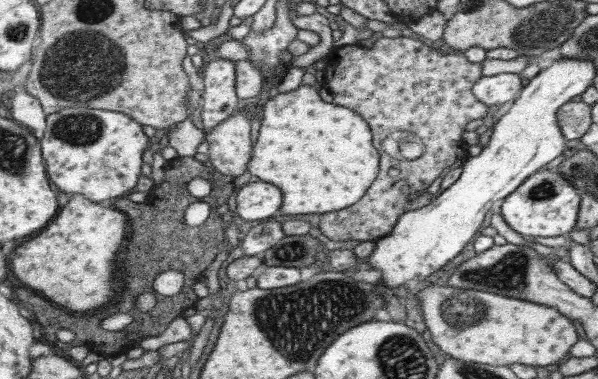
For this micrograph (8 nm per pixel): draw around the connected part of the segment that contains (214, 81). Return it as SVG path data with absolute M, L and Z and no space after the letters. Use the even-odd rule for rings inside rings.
M211 59L203 68L204 93L200 118L204 130L220 124L232 115L239 98L235 95L235 62Z

